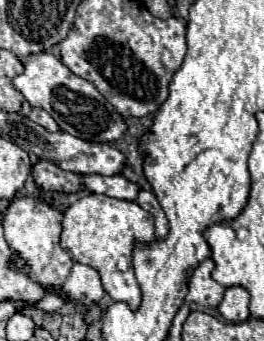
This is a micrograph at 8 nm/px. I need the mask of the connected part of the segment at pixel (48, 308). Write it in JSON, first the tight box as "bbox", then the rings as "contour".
{"bbox":[37,294,63,314],"contour":[[[49,294],[49,296],[45,296],[39,304],[37,304],[37,308],[39,310],[43,310],[45,314],[55,314],[55,312],[59,312],[59,308],[63,306],[63,300],[59,298],[59,296],[55,296],[55,294]]]}

